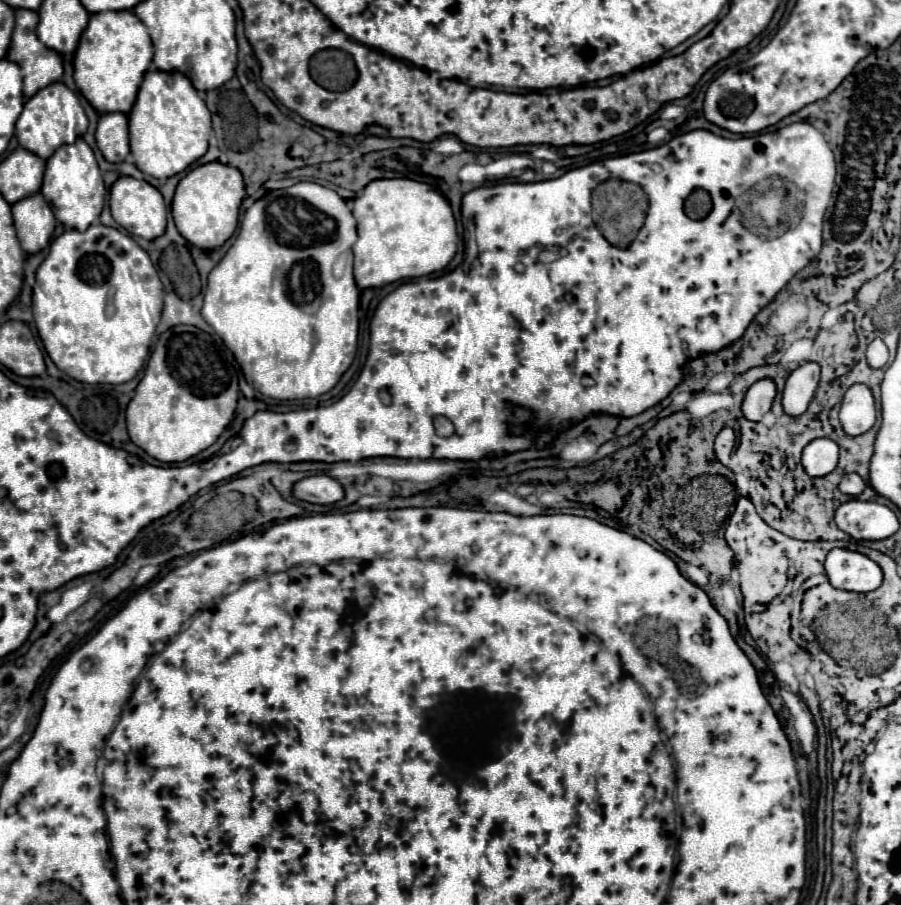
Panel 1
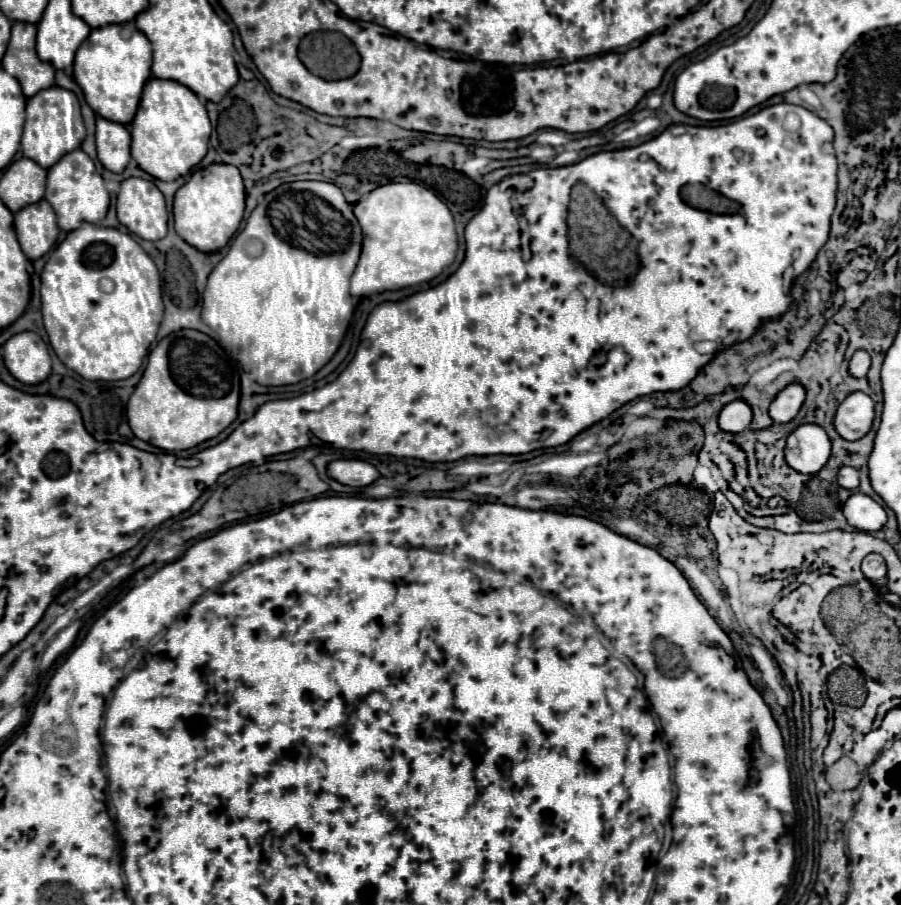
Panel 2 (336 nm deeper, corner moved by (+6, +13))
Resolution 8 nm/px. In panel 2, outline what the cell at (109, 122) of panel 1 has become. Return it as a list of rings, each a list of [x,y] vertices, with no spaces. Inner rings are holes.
[[[97,118],[97,156],[101,164],[111,172],[123,172],[127,162],[132,160],[129,125]]]

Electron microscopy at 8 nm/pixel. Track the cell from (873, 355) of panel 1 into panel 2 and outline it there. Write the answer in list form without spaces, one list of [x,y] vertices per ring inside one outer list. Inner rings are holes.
[[[857,350],[857,352],[853,354],[851,362],[849,362],[849,372],[851,372],[853,376],[861,378],[861,376],[867,374],[869,366],[871,366],[871,356],[869,356],[869,352],[867,352],[867,350]]]

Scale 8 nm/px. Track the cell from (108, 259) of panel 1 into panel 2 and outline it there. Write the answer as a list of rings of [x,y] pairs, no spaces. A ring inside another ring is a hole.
[[[83,222],[77,230],[69,232],[47,258],[41,272],[41,314],[51,348],[69,370],[77,372],[85,380],[129,378],[141,368],[149,346],[157,338],[157,328],[163,318],[161,278],[157,266],[127,232]],[[101,278],[111,278],[115,282],[115,290],[111,294],[99,290]]]

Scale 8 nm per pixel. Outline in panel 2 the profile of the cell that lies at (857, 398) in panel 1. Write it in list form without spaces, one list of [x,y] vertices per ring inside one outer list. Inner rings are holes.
[[[851,392],[837,408],[835,430],[845,440],[859,440],[869,432],[873,418],[873,400],[865,392]]]

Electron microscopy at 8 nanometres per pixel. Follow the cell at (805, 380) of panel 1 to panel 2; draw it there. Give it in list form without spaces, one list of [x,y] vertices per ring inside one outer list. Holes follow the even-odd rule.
[[[791,382],[771,402],[769,416],[773,418],[773,422],[779,422],[779,424],[789,422],[799,412],[803,400],[805,400],[805,388],[799,382]]]

